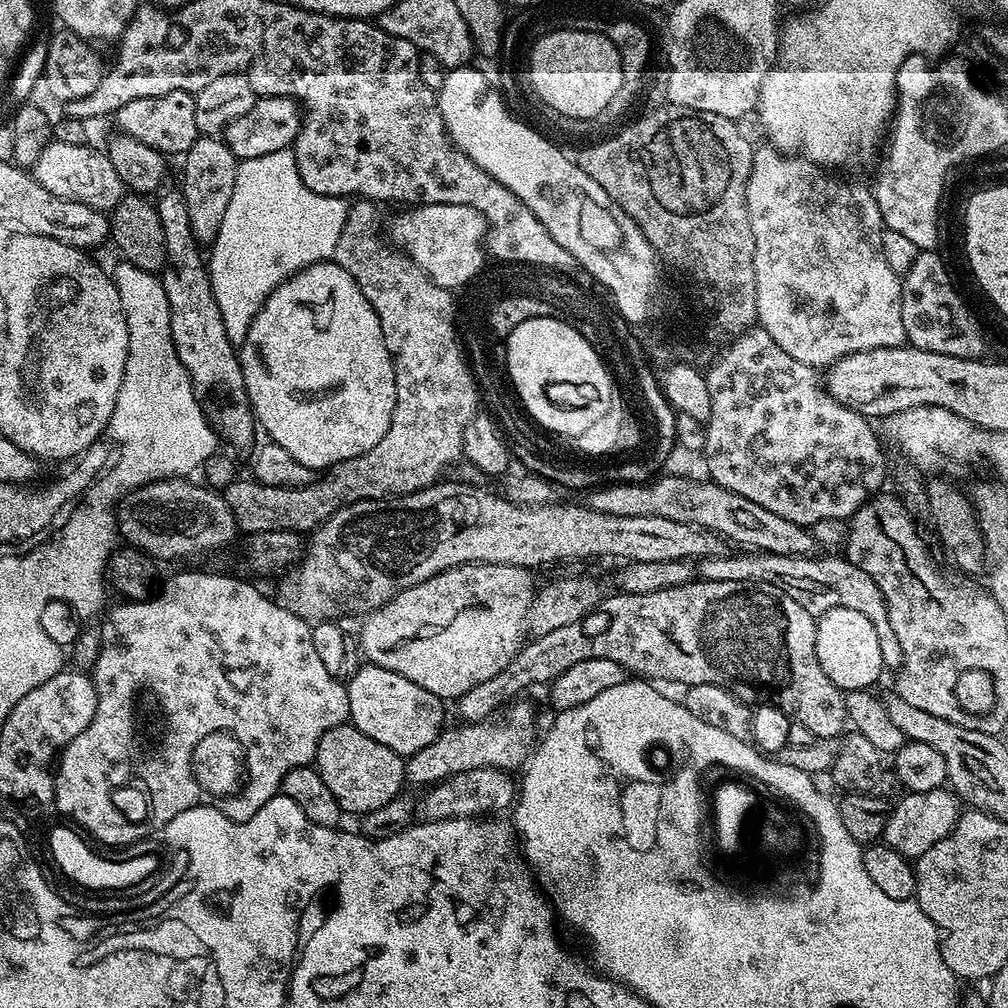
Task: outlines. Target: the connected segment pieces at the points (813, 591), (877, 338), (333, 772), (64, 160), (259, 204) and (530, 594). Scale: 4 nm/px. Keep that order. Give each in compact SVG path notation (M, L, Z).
M770 552L742 555L746 556L721 554L701 559L698 564L699 575L705 580L754 580L783 586L796 594L809 592L816 599L815 611L820 614L829 612L831 608L858 610L858 614L863 614L865 618L870 618L870 622L874 622L878 646L882 646L885 669L899 669L902 662L902 646L898 646L898 638L890 626L890 614L886 610L882 590L878 590L874 578L870 578L866 570L854 566L843 555L824 556L821 560L816 560L815 555L779 556Z
M771 146L757 147L752 153L752 169L750 170L750 178L746 186L746 198L748 199L748 209L750 210L750 222L754 230L754 282L756 283L756 319L759 327L766 330L766 334L770 334L770 338L774 338L774 342L778 342L778 346L782 346L782 350L786 350L786 354L790 354L790 358L794 358L798 362L802 362L806 366L817 370L827 369L829 366L850 354L858 354L866 350L878 350L879 348L899 348L905 343L905 334L902 322L902 294L901 277L894 270L890 270L885 256L882 254L882 234L884 233L885 224L882 214L879 212L878 202L873 189L867 184L864 185L860 180L851 180L848 176L835 176L835 171L829 170L827 167L815 164L813 160L806 160L799 154L785 154L779 148Z
M345 722L322 734L314 767L322 782L326 782L330 794L338 798L345 813L363 814L378 810L378 806L386 806L386 802L405 791L404 762L405 757L390 750L390 746L374 742L374 738L362 734L362 730L358 730L355 724Z
M53 140L39 155L38 162L32 169L32 175L44 189L50 194L57 195L58 198L81 202L82 205L90 206L92 209L110 212L126 194L126 189L107 153L103 149L92 147L90 144L73 146Z
M292 148L274 150L274 154L262 154L262 158L239 161L233 197L230 198L217 238L210 245L212 256L210 252L206 260L214 298L218 302L218 310L222 310L222 322L233 344L240 346L244 343L258 310L281 282L311 264L322 264L335 257L349 207L345 197L323 196L302 182Z
M459 564L453 568L448 568L444 572L434 574L426 578L426 582L418 582L406 590L402 590L394 598L390 598L381 608L371 609L364 620L364 625L358 631L358 643L363 659L370 664L377 664L386 670L394 670L394 674L402 674L402 678L410 678L422 690L430 690L430 694L437 696L439 700L445 702L459 701L461 696L466 694L466 690L474 690L478 682L486 682L486 678L494 678L494 674L501 672L511 660L515 660L516 655L526 643L526 633L528 631L528 611L532 606L532 600L537 592L537 584L533 569L514 566L513 564Z

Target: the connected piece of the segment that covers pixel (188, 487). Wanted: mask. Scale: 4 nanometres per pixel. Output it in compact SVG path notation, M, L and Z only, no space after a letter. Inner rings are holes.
M188 478L153 480L151 484L128 493L118 516L123 539L125 536L131 547L160 560L168 560L171 556L196 556L199 552L216 552L226 547L238 536L230 506L219 491L190 481Z

